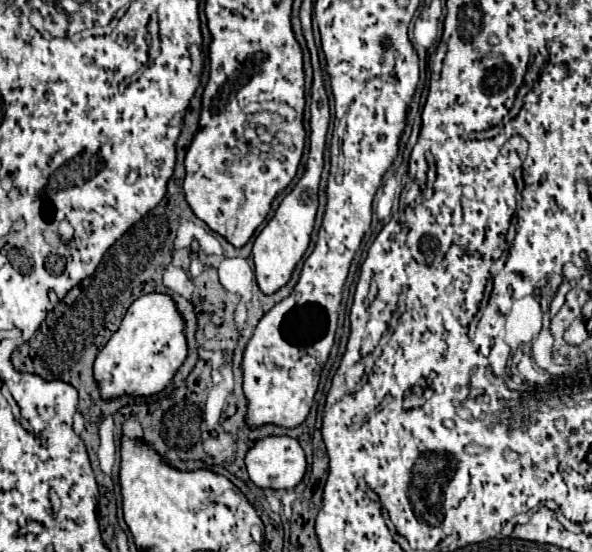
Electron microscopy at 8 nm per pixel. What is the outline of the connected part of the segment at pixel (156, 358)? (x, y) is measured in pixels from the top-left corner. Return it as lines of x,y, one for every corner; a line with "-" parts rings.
152,291
138,297
128,307
118,331
95,359
93,372
102,399
116,399
122,395
150,397
164,391
188,355
184,327
186,321
170,295

